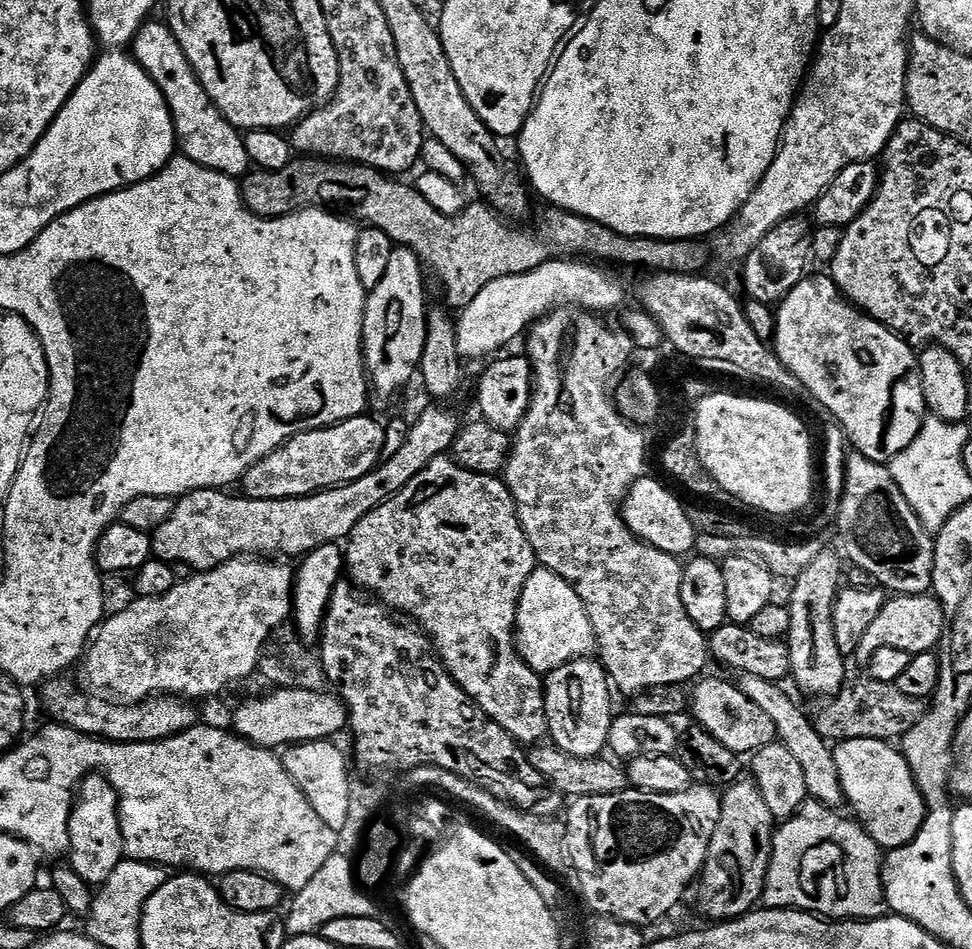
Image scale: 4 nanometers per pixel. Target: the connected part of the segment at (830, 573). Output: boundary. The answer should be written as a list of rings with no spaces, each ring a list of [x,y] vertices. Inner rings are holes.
[[[825,550],[802,570],[802,574],[794,581],[796,589],[792,592],[792,600],[788,604],[790,610],[790,630],[786,643],[790,650],[791,679],[804,692],[816,698],[831,698],[844,687],[844,664],[846,658],[838,650],[838,642],[834,638],[834,606],[836,593],[842,584],[842,566],[840,560],[831,550]]]

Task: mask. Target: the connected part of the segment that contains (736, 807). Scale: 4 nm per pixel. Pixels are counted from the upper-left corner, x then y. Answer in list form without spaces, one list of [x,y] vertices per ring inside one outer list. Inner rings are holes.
[[[741,778],[727,785],[722,792],[718,826],[714,830],[702,873],[704,889],[700,892],[700,900],[704,903],[704,912],[709,916],[709,921],[735,920],[761,903],[772,861],[773,835],[774,821],[770,806],[766,806],[766,798],[762,798],[762,790],[756,781]]]

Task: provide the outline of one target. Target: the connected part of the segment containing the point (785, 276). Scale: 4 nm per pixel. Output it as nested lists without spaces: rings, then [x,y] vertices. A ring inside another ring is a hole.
[[[804,218],[784,220],[781,224],[773,226],[762,238],[762,242],[754,246],[747,260],[743,261],[744,288],[748,291],[748,300],[756,300],[759,304],[769,306],[779,305],[780,301],[790,294],[790,290],[798,286],[798,282],[805,280],[812,255],[814,228],[811,223],[808,225],[800,219]]]

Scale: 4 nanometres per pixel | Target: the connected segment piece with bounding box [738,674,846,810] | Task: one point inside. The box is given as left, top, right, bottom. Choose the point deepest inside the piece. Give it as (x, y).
(794, 728)

